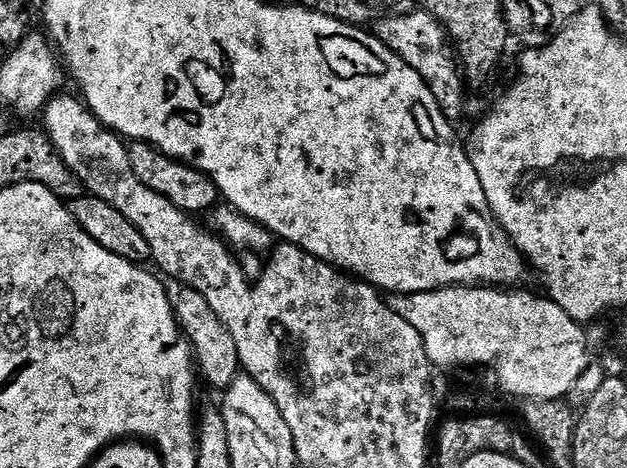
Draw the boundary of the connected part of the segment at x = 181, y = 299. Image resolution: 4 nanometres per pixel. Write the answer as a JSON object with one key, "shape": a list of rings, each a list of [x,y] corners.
{"shape":[[[169,281],[165,283],[165,291],[169,294],[169,303],[173,306],[173,316],[177,318],[181,334],[189,341],[200,378],[202,375],[215,390],[228,392],[229,386],[237,380],[239,374],[235,341],[229,331],[207,305],[205,298],[193,287],[184,287],[181,283]]]}

